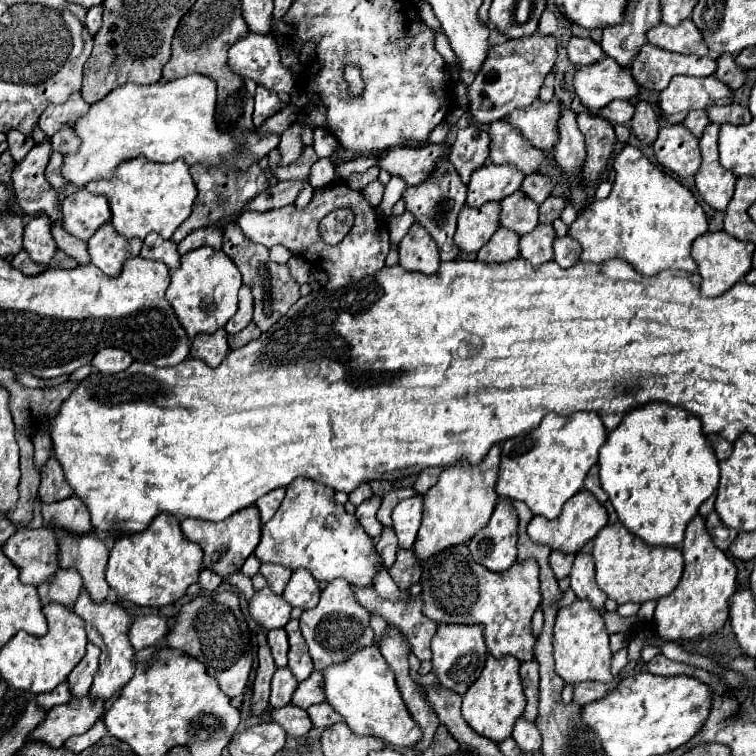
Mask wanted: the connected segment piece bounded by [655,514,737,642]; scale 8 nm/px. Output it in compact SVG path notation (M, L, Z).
M695 516L687 530L681 546L685 558L685 572L677 588L657 600L655 608L655 624L659 616L657 634L669 642L691 642L703 640L715 632L719 632L729 620L729 602L737 592L737 568L735 564L713 544L711 536L705 530L705 518Z

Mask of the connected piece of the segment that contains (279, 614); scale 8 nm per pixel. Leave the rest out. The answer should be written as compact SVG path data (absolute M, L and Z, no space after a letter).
M269 586L255 592L249 600L249 616L259 622L265 630L283 628L289 622L289 614L291 606L281 596L273 594Z

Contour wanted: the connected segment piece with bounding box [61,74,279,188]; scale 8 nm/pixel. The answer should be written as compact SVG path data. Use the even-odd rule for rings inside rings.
M189 74L173 82L159 80L149 86L123 84L95 102L89 112L73 124L81 146L77 152L63 156L61 176L69 186L83 188L93 180L111 178L121 162L137 156L145 156L151 162L175 162L177 158L185 158L187 164L217 164L229 158L237 168L247 170L251 162L277 148L277 134L257 136L255 132L247 134L243 146L235 146L235 142L215 126L216 99L216 83L201 74Z

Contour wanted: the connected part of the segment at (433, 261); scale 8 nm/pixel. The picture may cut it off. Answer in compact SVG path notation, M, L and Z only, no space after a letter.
M413 224L399 244L399 266L409 272L417 270L423 274L435 274L439 262L441 260L435 240L431 240L431 236L423 232L419 224Z

